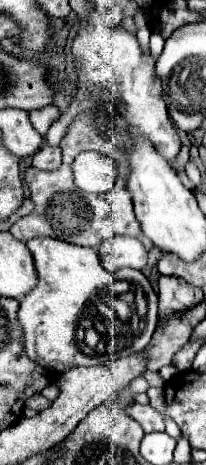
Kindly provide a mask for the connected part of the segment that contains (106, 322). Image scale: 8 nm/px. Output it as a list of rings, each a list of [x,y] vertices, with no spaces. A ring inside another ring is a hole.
[[[32,238],[26,242],[26,246],[34,256],[34,266],[38,272],[38,286],[20,300],[18,310],[18,322],[24,336],[24,352],[30,360],[36,360],[42,368],[52,372],[64,372],[74,366],[96,366],[112,362],[130,352],[144,350],[150,344],[158,326],[158,296],[142,272],[120,270],[118,274],[110,274],[102,266],[96,250],[72,246],[64,240]],[[116,278],[142,286],[146,294],[148,314],[140,334],[134,334],[130,324],[122,322],[114,308],[98,298],[98,292],[110,286]],[[88,336],[96,336],[96,340],[90,344]],[[76,344],[82,344],[82,350]]]

